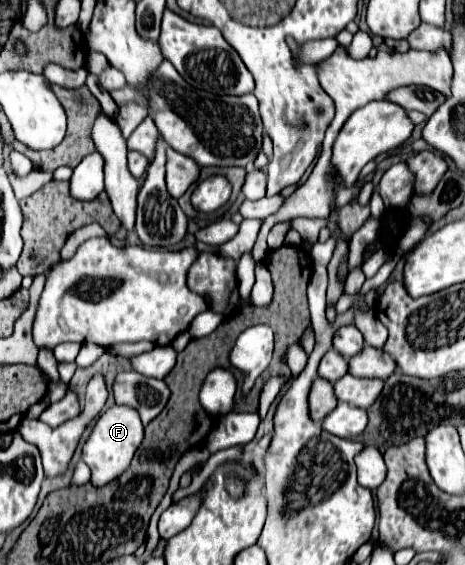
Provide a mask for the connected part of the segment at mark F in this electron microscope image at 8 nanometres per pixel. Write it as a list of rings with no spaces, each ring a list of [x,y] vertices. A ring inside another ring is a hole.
[[[126,405],[108,407],[96,421],[90,439],[82,449],[82,461],[92,469],[92,479],[90,479],[92,485],[102,487],[112,479],[116,479],[118,475],[122,475],[128,469],[142,439],[144,439],[144,425],[140,421],[140,415],[136,415],[132,407]]]

